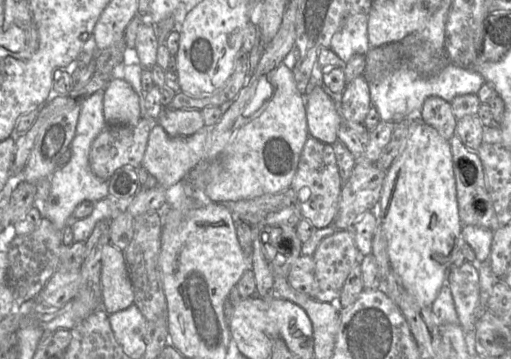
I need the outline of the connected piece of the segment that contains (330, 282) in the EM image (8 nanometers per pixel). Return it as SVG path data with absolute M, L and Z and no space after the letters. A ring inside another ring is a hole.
M352 229L337 230L323 238L313 254L315 275L309 295L321 302L336 304L358 252Z

